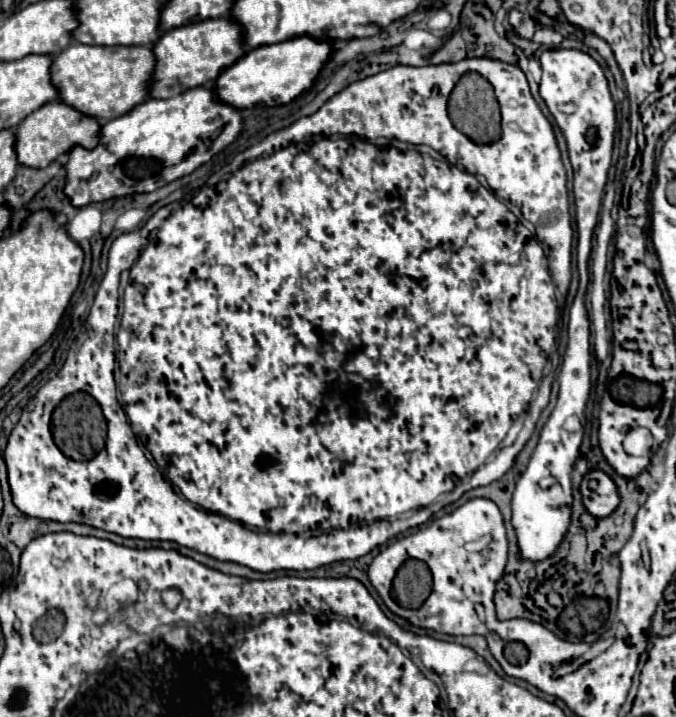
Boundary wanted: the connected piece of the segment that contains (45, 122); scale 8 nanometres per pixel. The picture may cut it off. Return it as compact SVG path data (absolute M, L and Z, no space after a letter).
M61 100L43 104L39 110L29 114L15 130L17 134L15 148L17 148L19 164L31 166L31 168L47 168L55 158L59 158L61 154L67 154L75 146L95 148L99 144L99 130L101 130L101 124L97 118L83 114Z

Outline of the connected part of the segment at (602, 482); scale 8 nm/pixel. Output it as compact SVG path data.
M593 470L583 476L581 500L591 516L605 518L619 506L617 486L605 472Z

